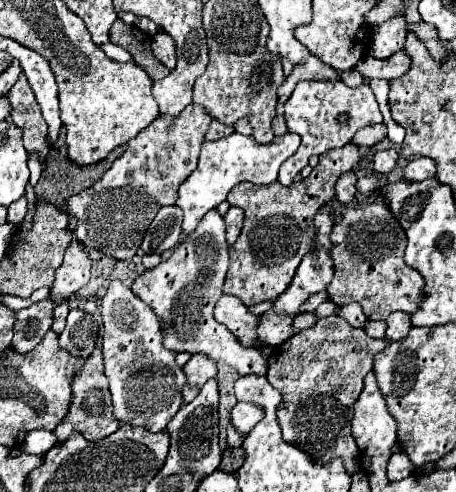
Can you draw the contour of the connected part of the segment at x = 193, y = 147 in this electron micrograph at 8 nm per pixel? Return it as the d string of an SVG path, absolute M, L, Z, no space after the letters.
M188 105L178 117L162 115L130 139L126 151L101 179L67 200L67 212L78 219L74 239L114 259L134 257L156 211L164 205L176 205L178 187L196 169L200 145L210 121L212 117L202 107Z

